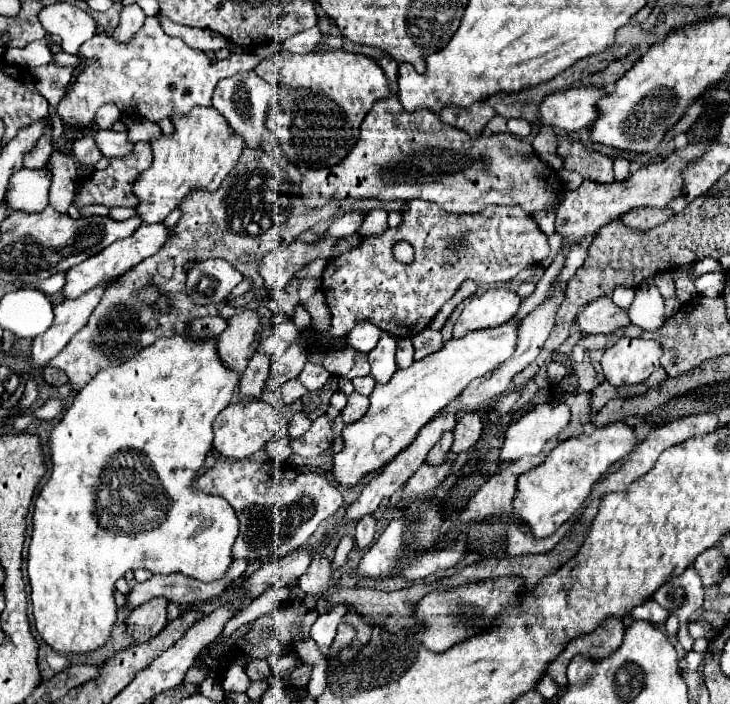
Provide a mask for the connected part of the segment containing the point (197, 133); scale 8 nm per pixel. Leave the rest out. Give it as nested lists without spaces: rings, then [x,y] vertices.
[[[193,107],[187,117],[173,119],[175,133],[151,143],[153,165],[137,177],[133,195],[139,199],[135,211],[141,225],[161,223],[191,191],[217,191],[229,171],[237,165],[243,141],[231,135],[225,119],[213,107]]]

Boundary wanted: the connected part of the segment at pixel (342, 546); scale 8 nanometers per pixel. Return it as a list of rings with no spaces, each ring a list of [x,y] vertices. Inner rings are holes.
[[[343,536],[336,547],[335,556],[331,563],[332,569],[336,570],[337,568],[343,566],[347,563],[348,554],[354,546],[354,539],[350,536]]]

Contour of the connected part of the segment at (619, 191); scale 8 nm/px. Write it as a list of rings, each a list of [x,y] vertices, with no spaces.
[[[713,141],[689,145],[689,147],[673,153],[671,157],[667,157],[661,163],[641,167],[623,183],[615,181],[615,183],[603,185],[603,183],[583,181],[579,189],[567,191],[561,199],[561,203],[557,207],[557,215],[555,215],[555,231],[563,237],[563,247],[571,247],[571,245],[581,243],[585,237],[593,237],[603,225],[619,219],[621,215],[625,215],[631,209],[665,207],[669,201],[673,201],[675,197],[681,195],[681,183],[683,183],[681,171],[687,167],[689,161],[703,155],[711,145],[713,145]]]

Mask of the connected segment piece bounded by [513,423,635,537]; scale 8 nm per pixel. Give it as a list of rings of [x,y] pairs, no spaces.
[[[611,423],[607,427],[595,429],[593,433],[583,433],[579,437],[571,437],[563,443],[559,443],[541,465],[537,465],[535,469],[531,469],[529,473],[519,477],[517,483],[517,497],[513,499],[513,507],[515,507],[515,515],[531,527],[535,537],[549,537],[553,535],[581,505],[583,501],[589,497],[591,487],[607,473],[607,469],[621,461],[623,457],[627,457],[631,451],[635,449],[635,431],[629,429],[625,423]]]

